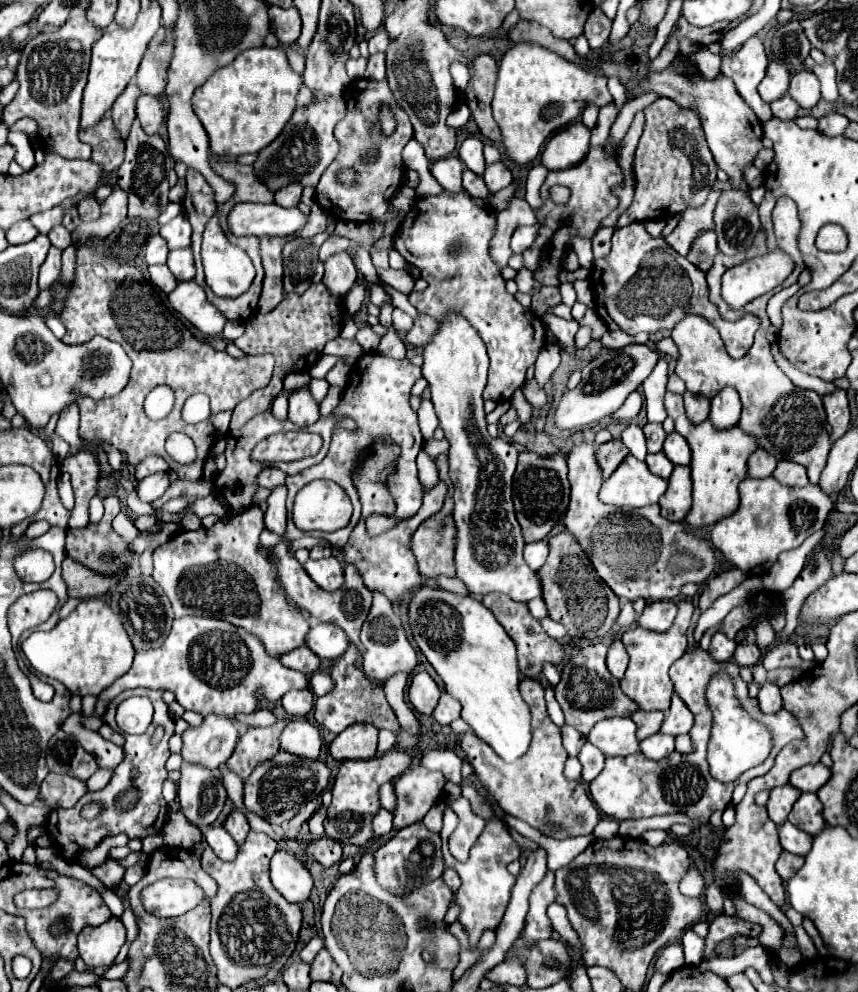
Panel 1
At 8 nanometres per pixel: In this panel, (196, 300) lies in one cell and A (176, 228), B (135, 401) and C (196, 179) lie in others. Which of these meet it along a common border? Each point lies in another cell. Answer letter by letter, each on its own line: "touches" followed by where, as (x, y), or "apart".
A: apart
B: touches (172, 306)
C: touches (198, 283)

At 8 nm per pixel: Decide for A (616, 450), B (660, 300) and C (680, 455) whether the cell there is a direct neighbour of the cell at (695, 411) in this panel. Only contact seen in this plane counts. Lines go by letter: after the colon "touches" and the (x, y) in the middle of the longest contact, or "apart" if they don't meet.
A: apart
B: apart
C: apart

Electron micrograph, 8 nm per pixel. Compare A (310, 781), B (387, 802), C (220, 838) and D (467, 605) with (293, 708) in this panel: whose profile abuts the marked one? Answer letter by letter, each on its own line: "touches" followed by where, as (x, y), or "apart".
A: apart
B: apart
C: apart
D: apart

